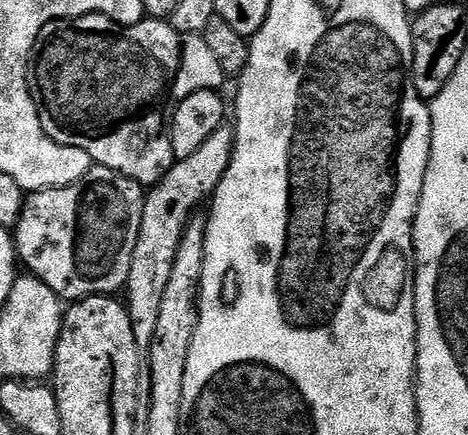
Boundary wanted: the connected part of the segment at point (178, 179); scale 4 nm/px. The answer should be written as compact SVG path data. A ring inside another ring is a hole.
M224 126L213 130L199 149L189 158L181 158L171 165L143 197L141 230L137 230L137 246L133 250L133 262L129 266L129 278L125 285L125 303L133 326L133 338L137 338L140 353L150 353L153 334L157 334L157 317L161 315L161 298L165 298L165 286L173 274L173 262L177 258L177 246L181 246L181 234L191 217L196 215L198 204L206 205L215 195L235 149L235 129Z

